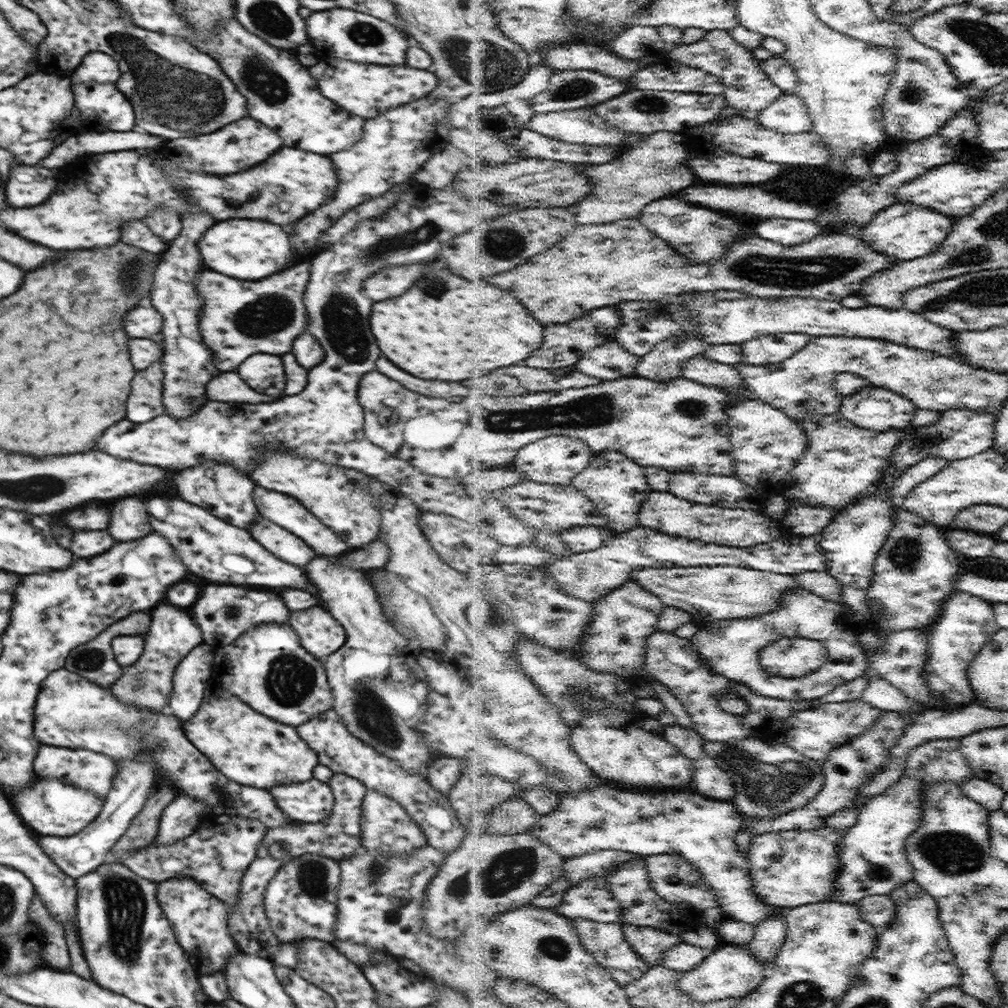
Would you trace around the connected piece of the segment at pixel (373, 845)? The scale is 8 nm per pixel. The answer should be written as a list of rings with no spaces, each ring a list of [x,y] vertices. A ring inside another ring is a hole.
[[[366,790],[362,806],[361,828],[362,850],[373,850],[380,855],[404,854],[427,846],[426,836],[420,830],[419,824],[404,811],[398,802],[377,791]]]

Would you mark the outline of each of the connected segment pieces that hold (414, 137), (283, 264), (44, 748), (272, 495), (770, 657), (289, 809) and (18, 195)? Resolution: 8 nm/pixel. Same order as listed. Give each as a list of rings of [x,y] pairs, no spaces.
[[[430,98],[416,100],[412,104],[388,110],[372,120],[365,121],[363,137],[357,143],[340,152],[333,152],[329,159],[334,162],[334,170],[338,176],[338,188],[334,198],[328,204],[322,204],[316,212],[306,214],[290,234],[290,244],[296,254],[308,254],[324,230],[330,224],[344,216],[346,210],[358,206],[367,200],[384,195],[396,184],[408,181],[415,172],[433,155],[442,142],[448,143],[448,120],[446,120],[446,104],[438,100],[432,104]]]
[[[222,220],[202,234],[198,250],[202,262],[210,270],[240,280],[262,280],[270,274],[286,270],[298,258],[290,250],[288,234],[280,226],[262,220]]]
[[[41,744],[38,754],[34,757],[33,770],[38,777],[68,781],[70,785],[78,789],[86,789],[88,793],[96,797],[106,797],[112,789],[112,779],[116,777],[117,762],[98,752],[92,752],[84,748],[62,748]]]
[[[255,485],[253,497],[254,504],[260,515],[265,516],[268,520],[274,522],[274,524],[285,528],[288,532],[294,534],[294,536],[302,538],[308,546],[314,548],[316,554],[332,556],[332,554],[342,554],[344,550],[346,552],[350,551],[349,546],[339,536],[336,536],[333,530],[322,524],[311,512],[308,512],[308,509],[303,504],[300,504],[298,500],[290,495]]]
[[[806,637],[786,638],[766,647],[761,656],[768,672],[799,679],[824,668],[831,660],[831,652],[825,642]]]
[[[316,778],[268,789],[278,810],[298,823],[316,823],[328,818],[335,799],[327,783]]]
[[[16,166],[6,184],[6,202],[16,208],[28,208],[48,200],[56,188],[56,174],[48,168]]]

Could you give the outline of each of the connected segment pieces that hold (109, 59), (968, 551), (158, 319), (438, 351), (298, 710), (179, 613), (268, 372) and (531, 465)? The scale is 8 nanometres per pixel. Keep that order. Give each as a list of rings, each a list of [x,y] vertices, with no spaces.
[[[89,52],[70,75],[72,82],[115,83],[121,72],[117,60],[105,52]]]
[[[952,528],[946,532],[945,537],[961,558],[964,556],[970,556],[970,558],[990,556],[996,546],[996,542],[989,538],[988,534],[969,530]]]
[[[148,304],[132,308],[124,316],[124,330],[130,338],[150,339],[153,334],[161,332],[162,326],[162,315]]]
[[[432,262],[432,270],[398,300],[382,300],[374,304],[370,314],[370,328],[382,354],[398,368],[422,380],[446,382],[460,382],[474,376],[482,378],[498,368],[514,366],[522,360],[527,362],[534,353],[542,349],[546,335],[546,326],[537,317],[532,316],[512,292],[506,292],[488,280],[462,280],[460,276],[448,272],[446,264],[442,262]]]
[[[268,622],[250,627],[232,644],[220,647],[216,652],[223,668],[218,680],[224,690],[272,720],[297,727],[333,708],[333,694],[322,659],[312,656],[301,647],[297,632],[287,622]]]
[[[159,602],[154,610],[150,610],[150,616],[151,625],[145,637],[143,653],[134,664],[122,666],[123,675],[107,690],[127,705],[138,705],[157,713],[167,711],[174,668],[195,646],[203,643],[203,636],[189,610],[186,612],[170,603]]]
[[[275,355],[250,356],[240,364],[238,374],[252,390],[266,396],[281,396],[286,388],[284,366],[281,358]]]
[[[548,436],[542,440],[529,444],[517,456],[513,467],[524,472],[528,480],[542,481],[550,484],[572,485],[578,475],[585,472],[596,458],[596,451],[580,438],[570,436]]]

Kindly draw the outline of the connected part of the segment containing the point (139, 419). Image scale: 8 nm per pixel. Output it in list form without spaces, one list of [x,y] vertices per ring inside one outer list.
[[[162,359],[152,366],[137,371],[131,382],[131,391],[126,402],[126,420],[143,424],[155,416],[164,415]]]

